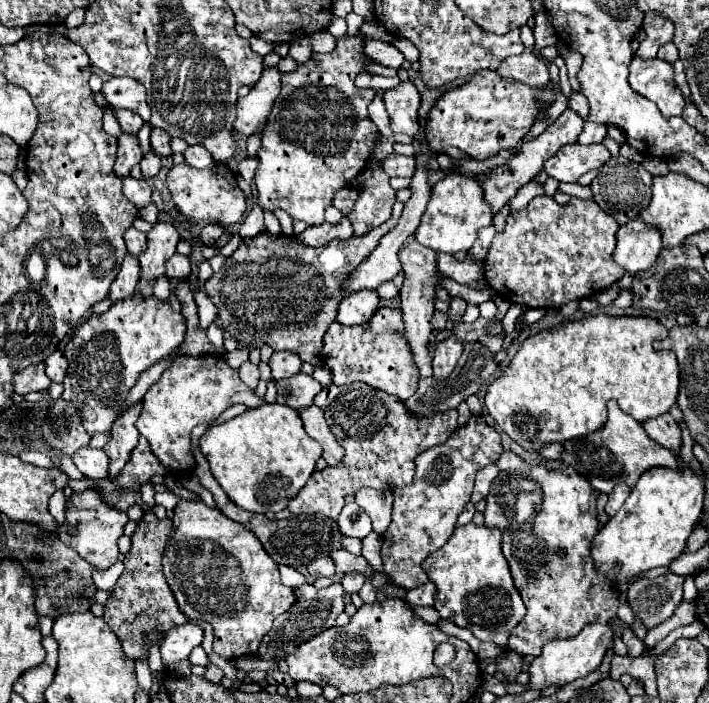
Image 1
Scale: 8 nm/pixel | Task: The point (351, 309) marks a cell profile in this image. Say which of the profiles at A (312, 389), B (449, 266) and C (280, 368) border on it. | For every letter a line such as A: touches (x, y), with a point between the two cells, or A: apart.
A: apart
B: apart
C: apart

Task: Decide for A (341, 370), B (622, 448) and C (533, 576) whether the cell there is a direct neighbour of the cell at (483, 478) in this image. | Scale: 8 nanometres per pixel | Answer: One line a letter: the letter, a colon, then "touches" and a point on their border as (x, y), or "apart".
A: apart
B: apart
C: touches (491, 484)

